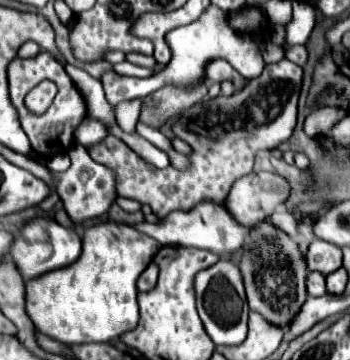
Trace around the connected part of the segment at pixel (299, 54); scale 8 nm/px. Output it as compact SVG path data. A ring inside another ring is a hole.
M291 46L291 48L287 48L285 50L285 54L287 54L287 58L291 60L291 62L295 62L295 64L299 64L299 66L305 66L307 64L307 48L305 46Z

